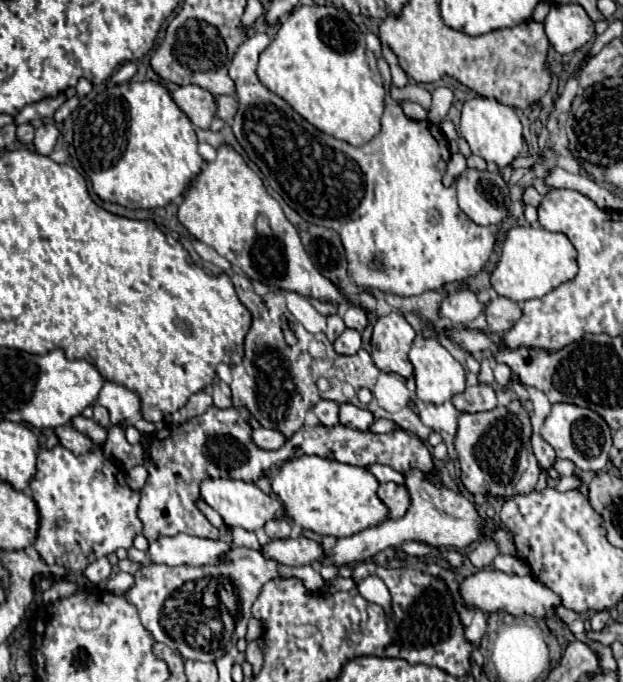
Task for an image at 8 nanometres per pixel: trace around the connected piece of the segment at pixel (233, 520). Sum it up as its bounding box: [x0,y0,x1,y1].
[202,480,288,530]

